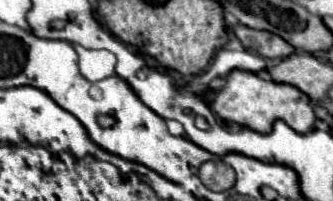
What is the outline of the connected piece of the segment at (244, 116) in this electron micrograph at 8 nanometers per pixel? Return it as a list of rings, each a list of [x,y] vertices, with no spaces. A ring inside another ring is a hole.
[[[230,71],[226,77],[226,85],[216,93],[216,97],[210,101],[210,109],[224,121],[232,121],[244,127],[250,127],[258,133],[270,131],[274,119],[282,119],[298,133],[308,133],[314,129],[314,109],[310,107],[308,97],[298,91],[292,85],[286,83],[274,83],[264,81],[256,73],[250,71]]]

